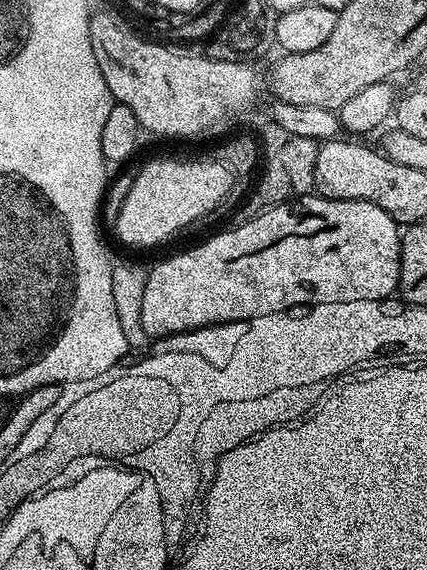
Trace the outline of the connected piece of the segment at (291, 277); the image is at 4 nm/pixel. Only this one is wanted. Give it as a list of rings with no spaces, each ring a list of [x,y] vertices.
[[[307,195],[285,205],[276,205],[260,216],[254,217],[243,225],[235,224],[234,229],[226,229],[215,237],[207,239],[203,245],[194,245],[167,261],[162,261],[154,270],[146,274],[147,287],[144,289],[142,319],[144,329],[150,339],[166,337],[172,339],[178,333],[191,333],[197,329],[206,329],[209,325],[226,325],[229,321],[247,321],[273,313],[293,311],[299,305],[319,305],[320,303],[352,303],[358,300],[385,301],[399,292],[400,271],[402,270],[402,233],[398,222],[392,220],[384,210],[367,201],[333,201],[327,197]]]

